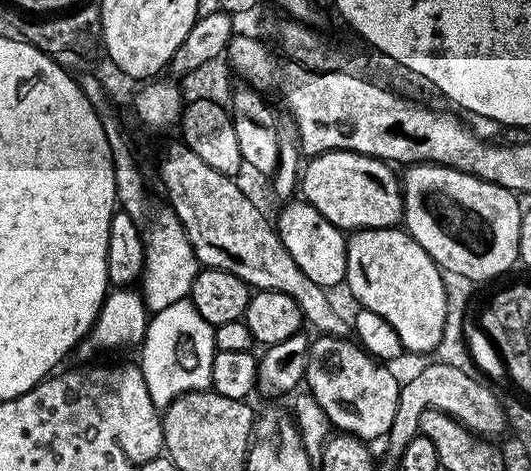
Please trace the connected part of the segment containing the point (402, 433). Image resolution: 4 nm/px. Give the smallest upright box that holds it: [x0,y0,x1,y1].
[388,362,507,455]

